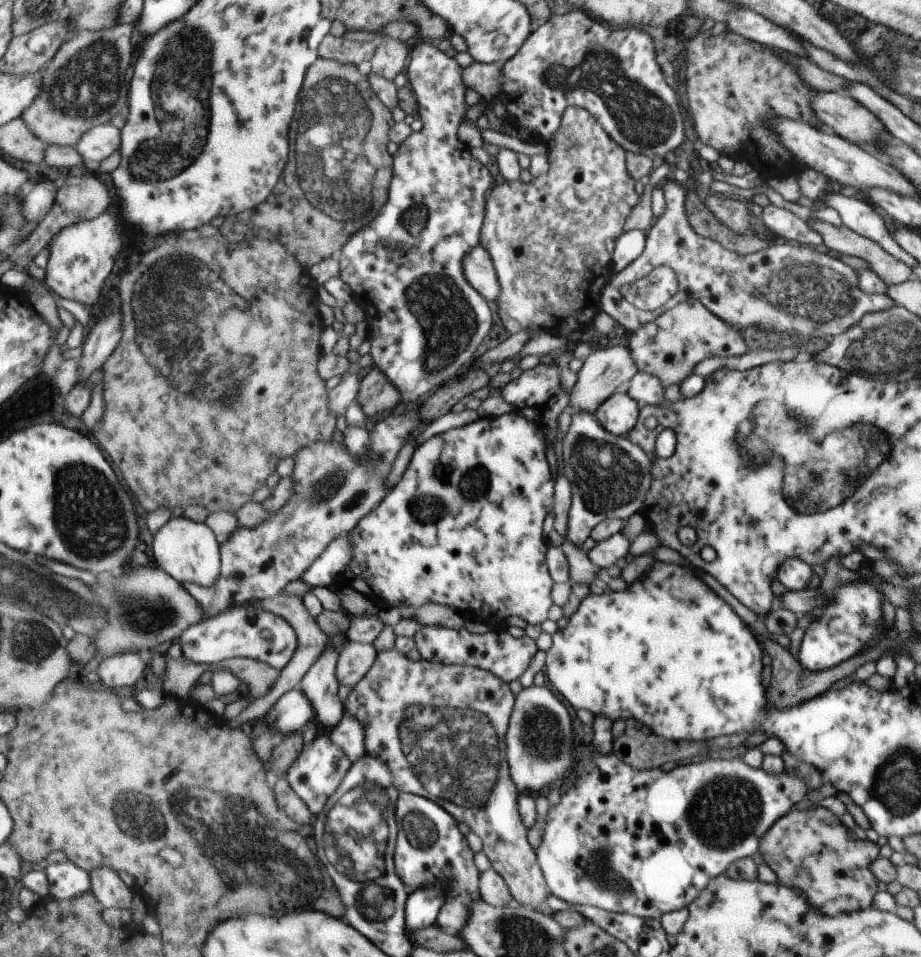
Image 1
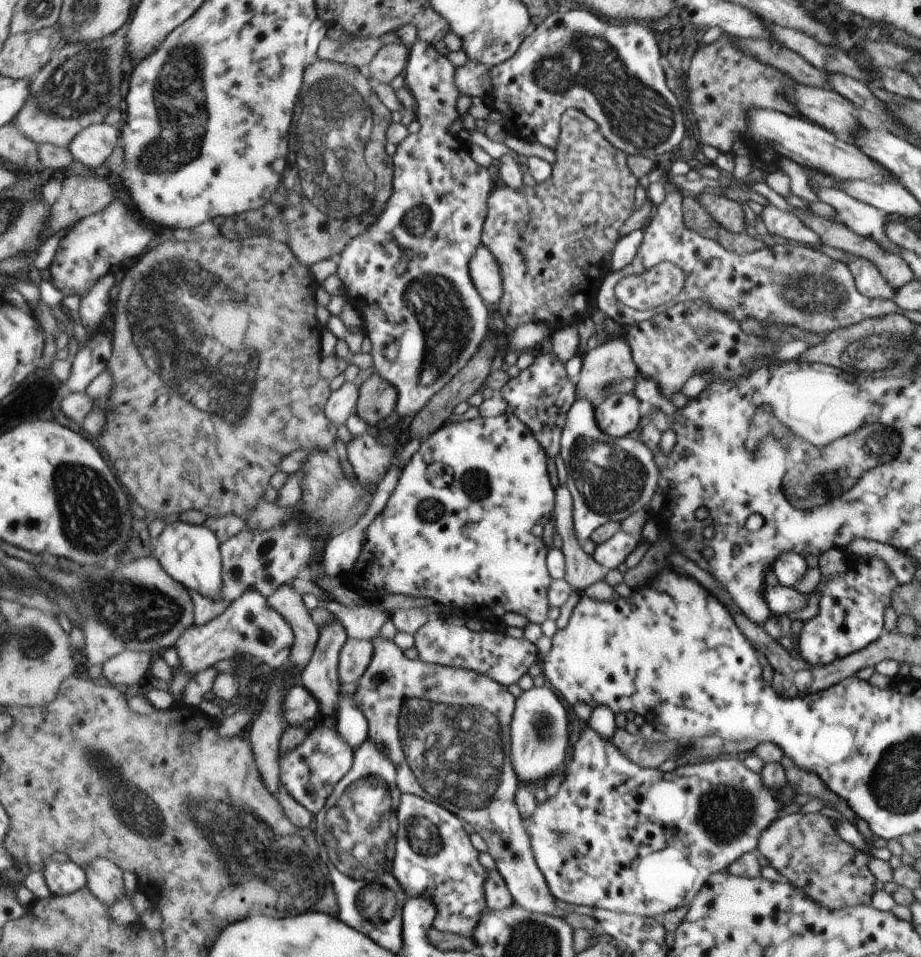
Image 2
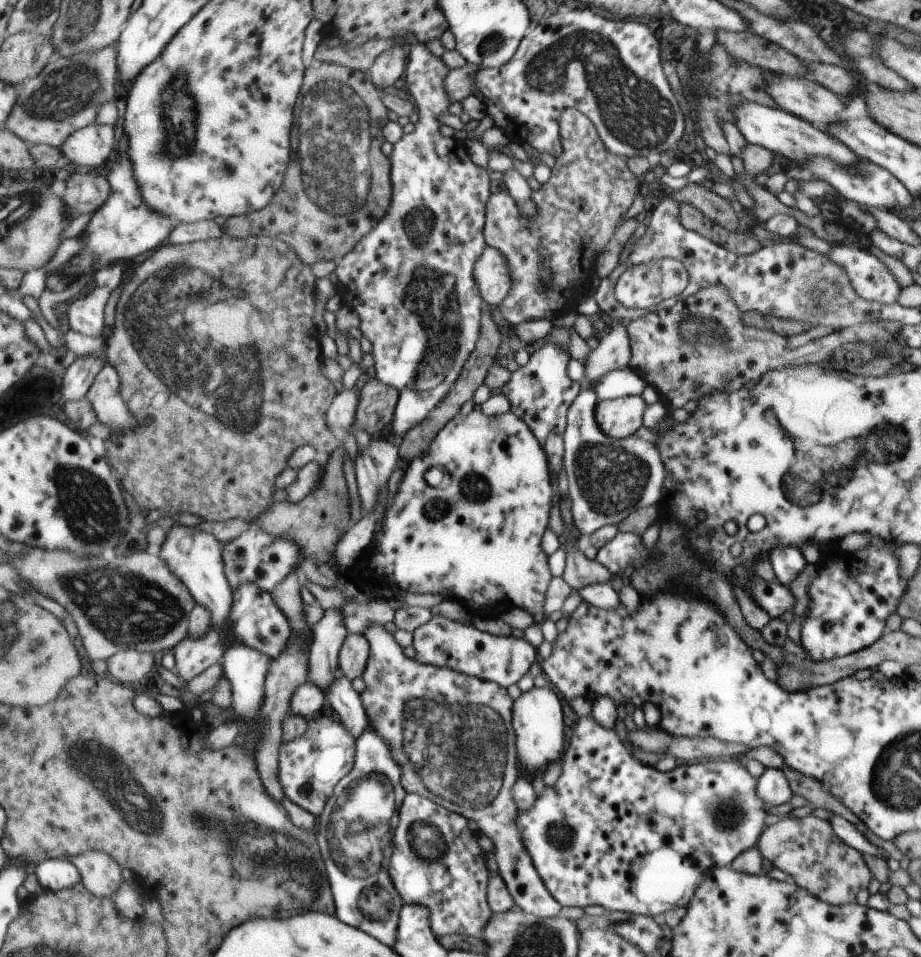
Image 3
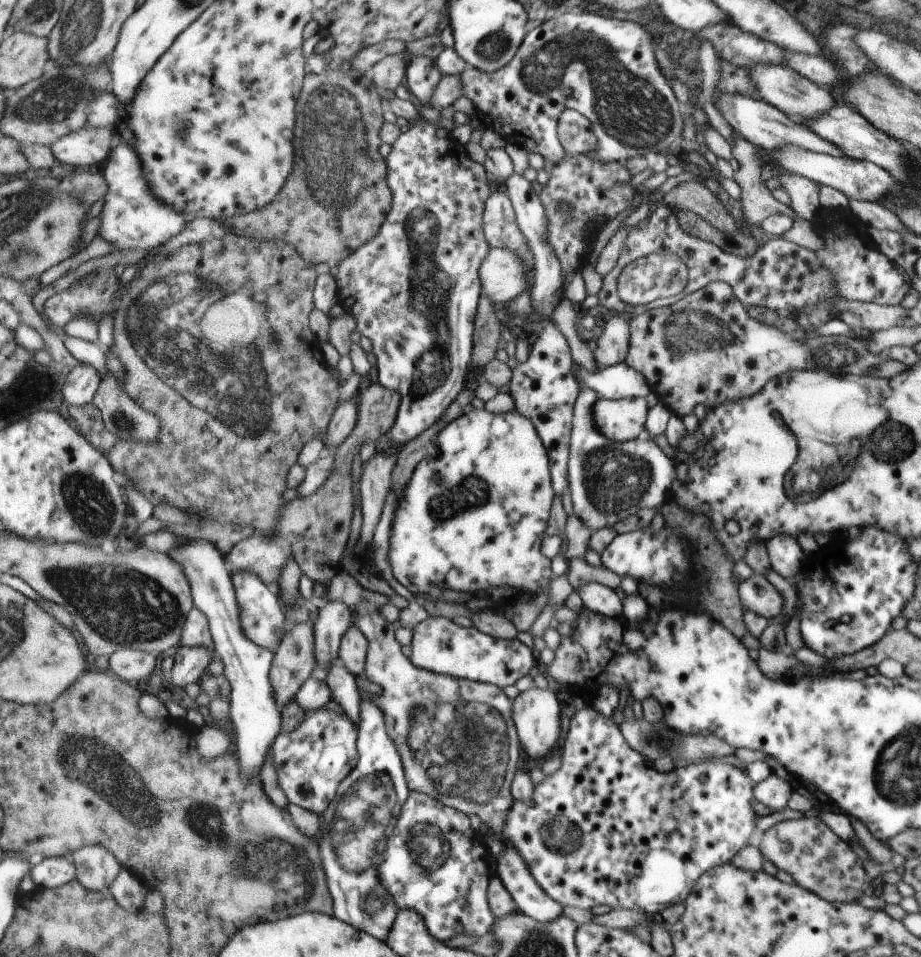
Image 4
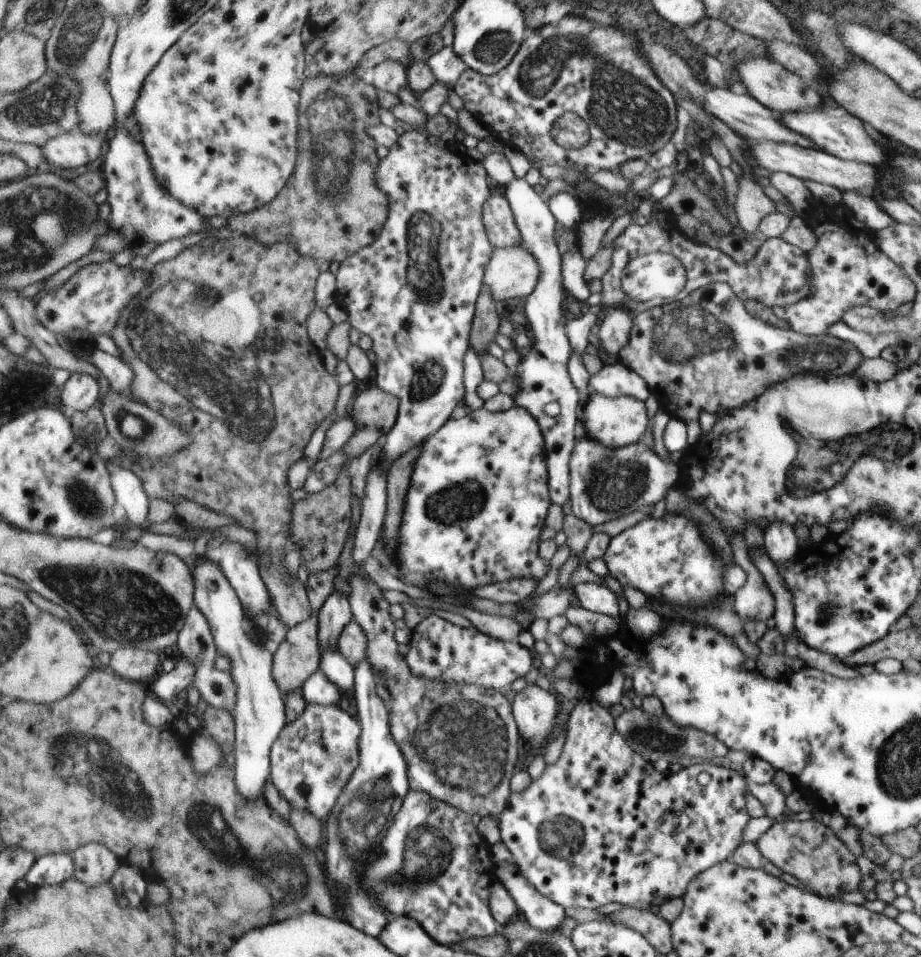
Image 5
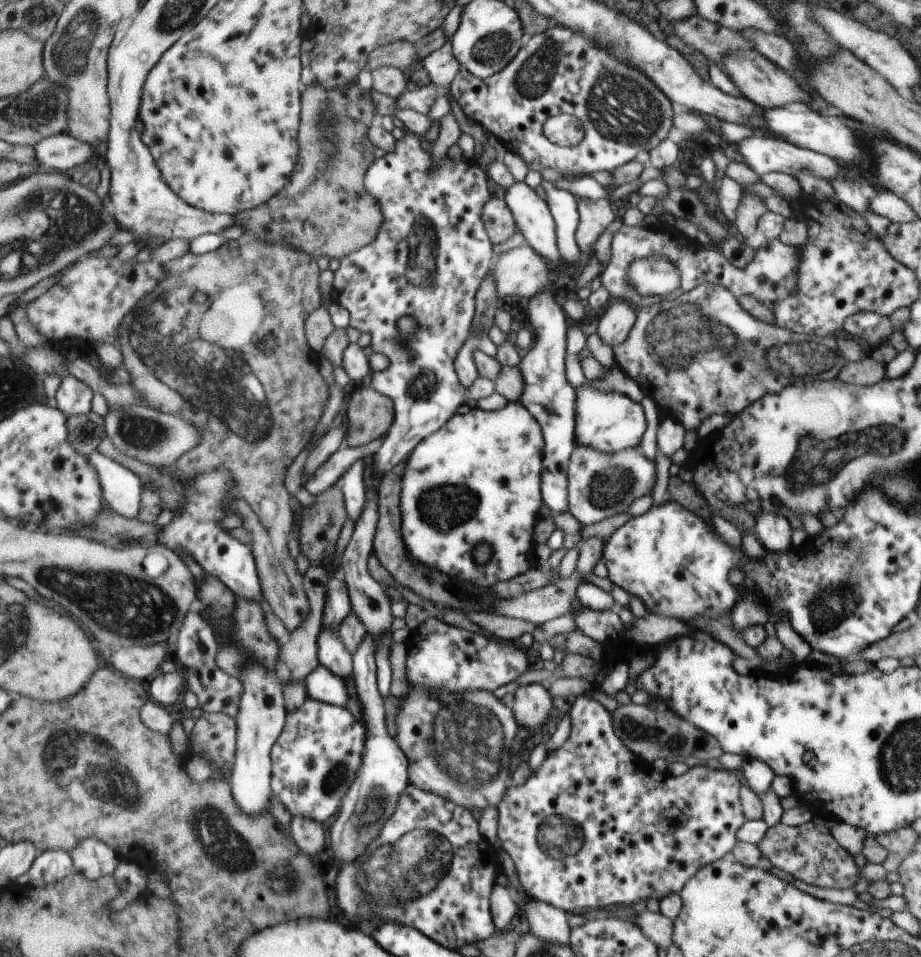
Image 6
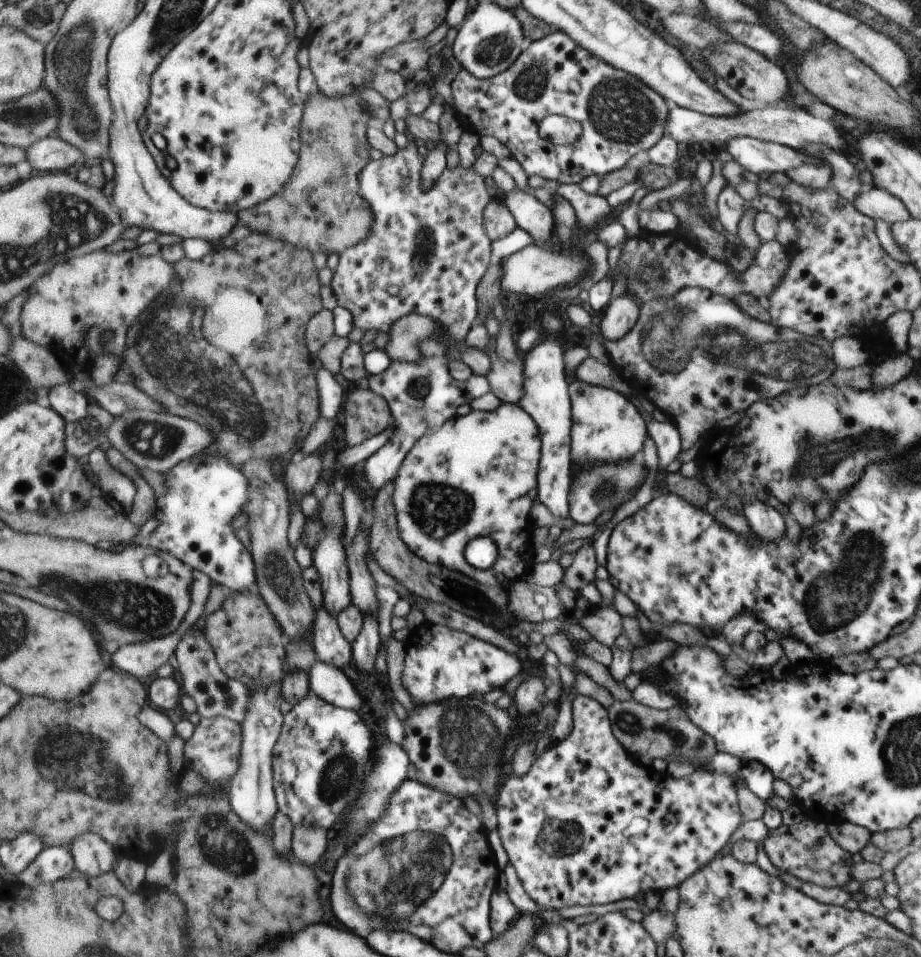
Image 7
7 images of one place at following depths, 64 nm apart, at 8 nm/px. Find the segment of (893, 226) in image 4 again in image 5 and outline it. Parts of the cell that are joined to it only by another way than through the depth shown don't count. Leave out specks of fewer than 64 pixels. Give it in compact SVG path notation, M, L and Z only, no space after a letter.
M852 191L842 193L843 203L860 218L867 223L872 230L882 230L892 224L895 220L880 205L877 196L864 196Z

